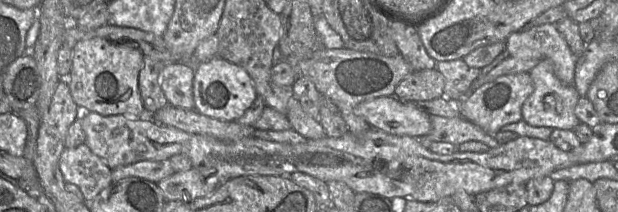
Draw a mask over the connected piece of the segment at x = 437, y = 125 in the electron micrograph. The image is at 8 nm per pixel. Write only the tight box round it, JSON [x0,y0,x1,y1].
[425,115,499,148]

